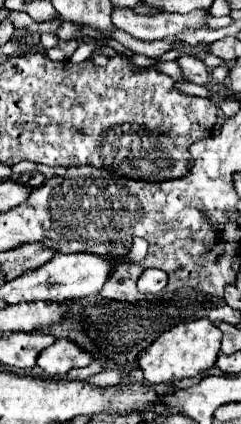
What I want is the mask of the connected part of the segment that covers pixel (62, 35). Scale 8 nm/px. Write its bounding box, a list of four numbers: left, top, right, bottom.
[56,21,82,40]

